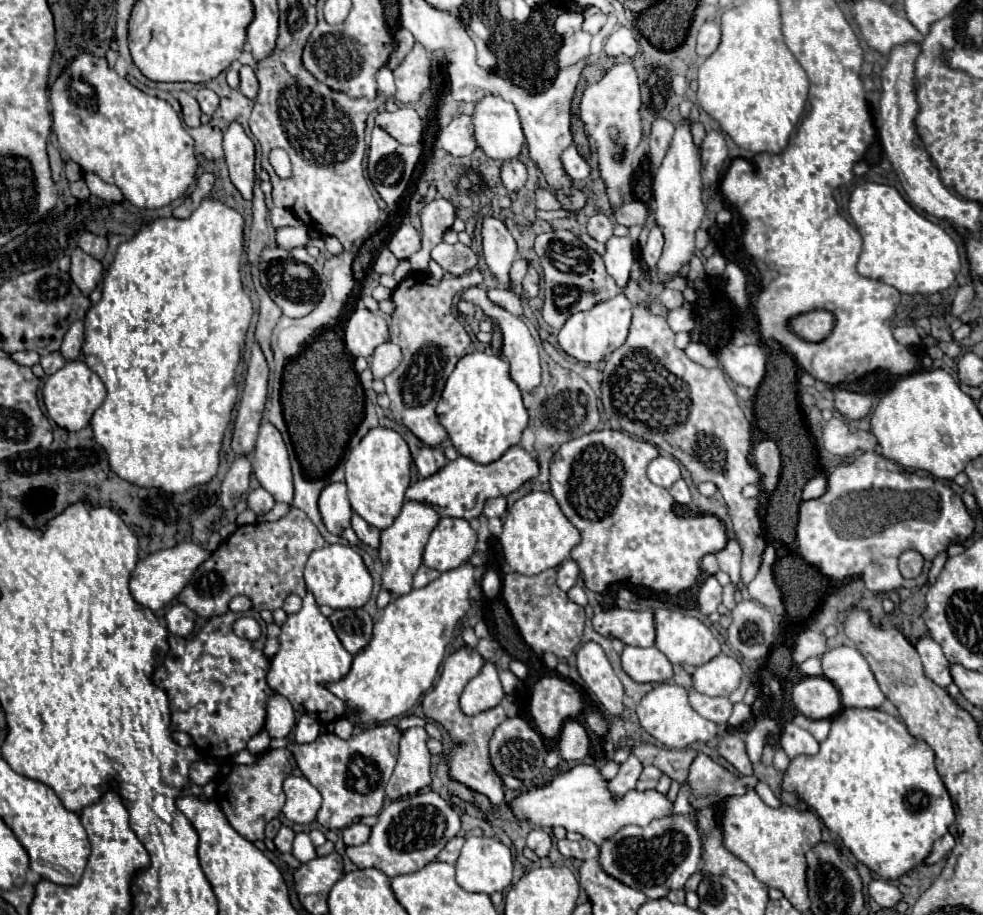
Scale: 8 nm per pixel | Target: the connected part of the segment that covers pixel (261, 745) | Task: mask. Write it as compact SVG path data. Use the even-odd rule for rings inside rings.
M260 730L260 732L248 742L248 750L256 756L256 754L264 752L264 750L268 748L268 744L270 744L270 736L268 736L268 732L266 732L266 730Z

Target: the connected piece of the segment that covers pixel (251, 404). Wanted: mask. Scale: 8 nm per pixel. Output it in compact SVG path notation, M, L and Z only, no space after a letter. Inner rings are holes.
M258 342L252 346L252 358L248 364L246 380L244 380L244 392L236 414L234 424L234 438L232 438L232 450L236 454L250 454L256 444L262 412L268 398L268 362L264 358L264 352Z

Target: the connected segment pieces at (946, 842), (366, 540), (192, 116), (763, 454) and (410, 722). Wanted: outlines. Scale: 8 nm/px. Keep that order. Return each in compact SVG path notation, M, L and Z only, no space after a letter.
M946 832L940 840L934 842L934 848L932 848L930 856L926 858L926 862L928 862L928 864L934 864L934 862L942 860L942 858L952 850L952 848L954 848L954 838L952 838L950 832Z
M354 514L352 516L352 530L362 540L362 544L378 550L378 546L380 546L380 530L378 528L370 526L366 520L362 520L358 514Z
M180 92L178 102L182 106L182 118L184 118L186 126L190 126L190 128L200 126L200 114L202 112L200 112L200 106L198 106L196 98L192 94L188 94L188 92Z
M764 440L758 446L754 446L754 464L758 472L762 474L762 486L766 492L772 492L776 488L776 482L780 476L780 452L778 446L772 440Z
M410 715L410 716L405 716L402 719L400 719L397 727L400 731L404 732L405 730L412 727L416 727L416 726L425 727L425 725L426 725L425 719L419 718L414 715Z

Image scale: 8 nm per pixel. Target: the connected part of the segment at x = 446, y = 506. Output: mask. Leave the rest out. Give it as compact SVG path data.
M512 446L508 452L502 454L502 458L494 460L492 464L476 464L466 456L456 458L454 462L448 462L442 470L438 470L434 476L426 480L418 480L406 490L406 500L418 500L418 502L428 502L438 510L440 516L454 516L454 518L464 518L472 520L482 514L484 502L488 498L496 496L508 496L516 492L526 480L538 476L540 466L538 460L524 450L522 446Z

